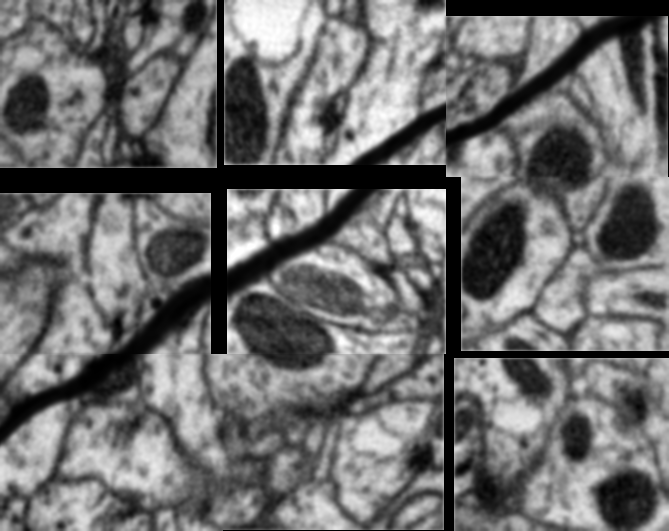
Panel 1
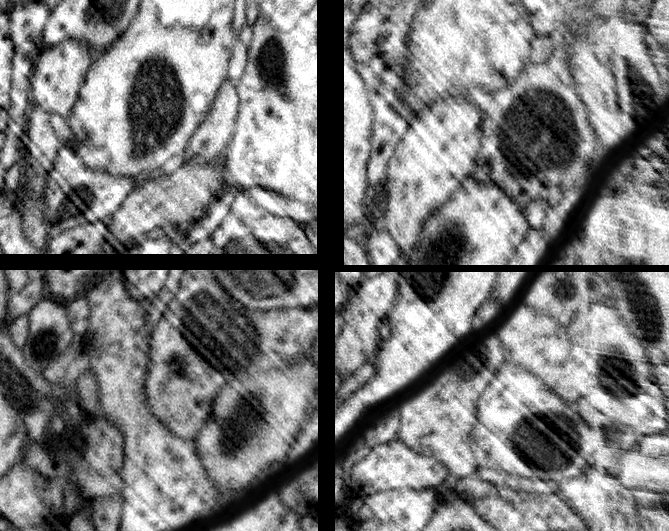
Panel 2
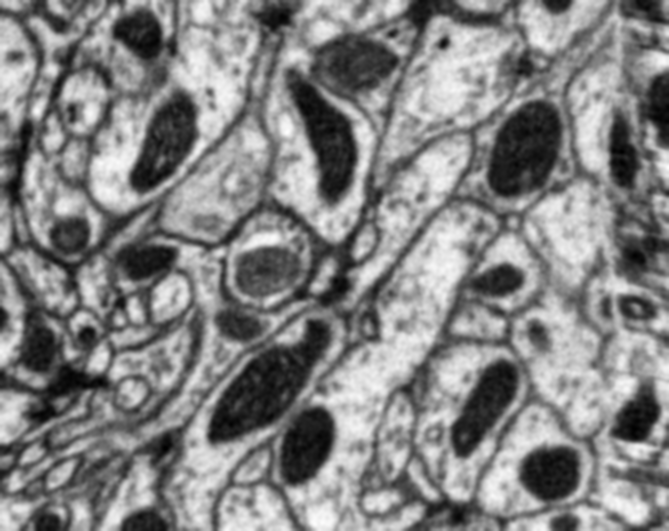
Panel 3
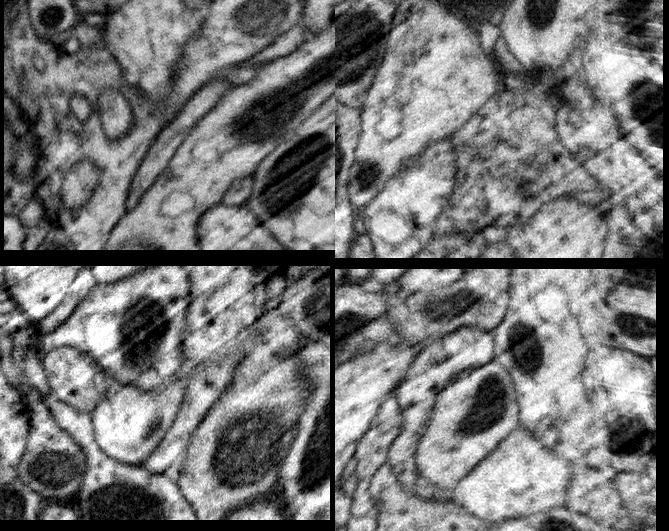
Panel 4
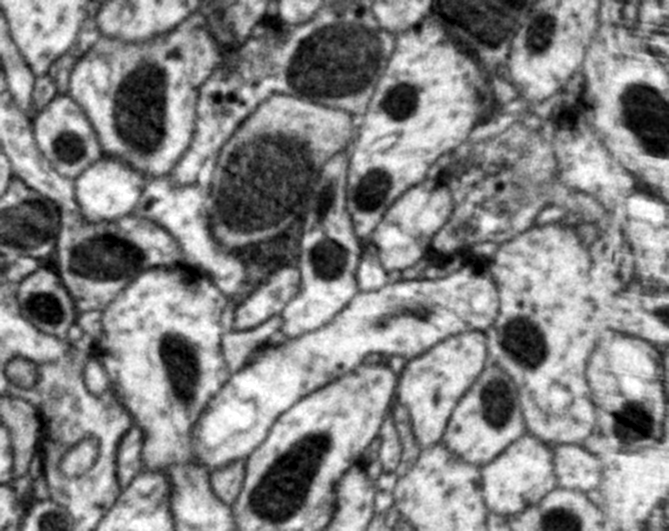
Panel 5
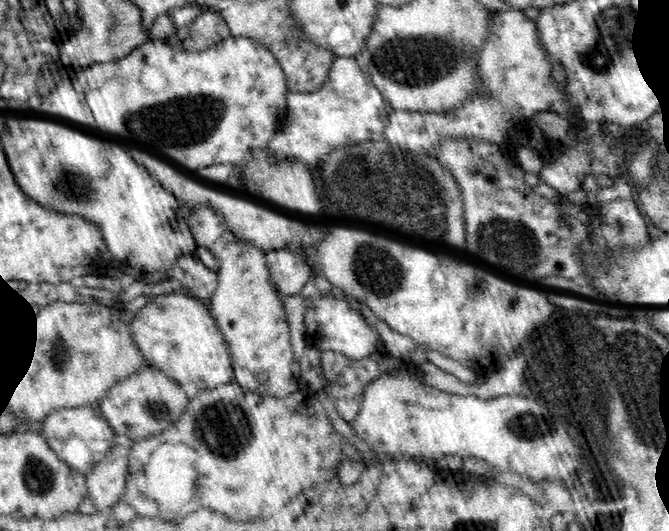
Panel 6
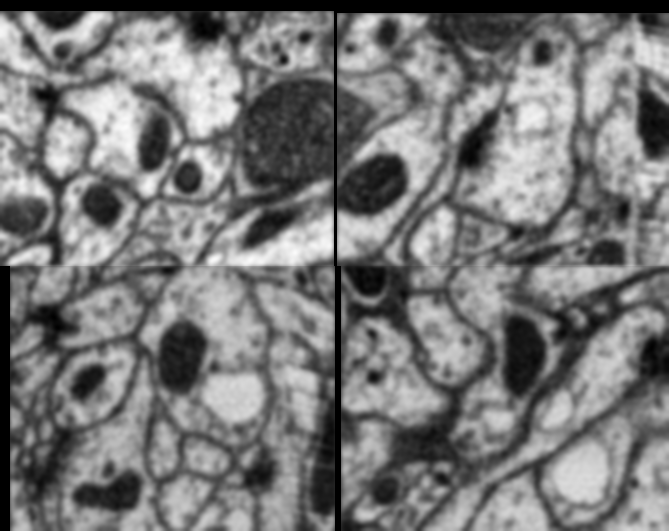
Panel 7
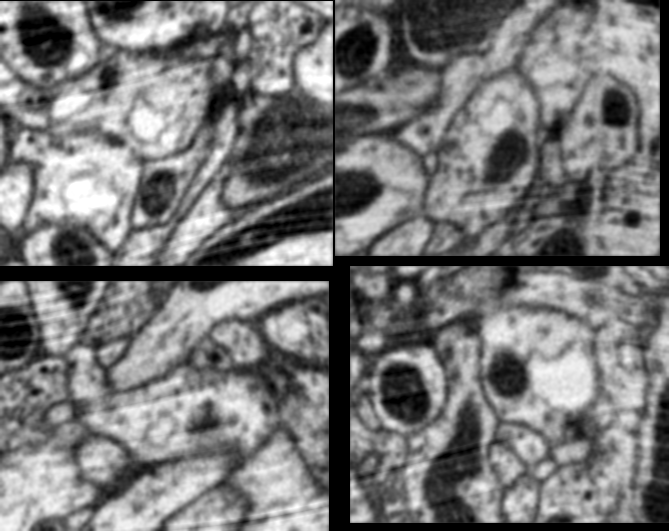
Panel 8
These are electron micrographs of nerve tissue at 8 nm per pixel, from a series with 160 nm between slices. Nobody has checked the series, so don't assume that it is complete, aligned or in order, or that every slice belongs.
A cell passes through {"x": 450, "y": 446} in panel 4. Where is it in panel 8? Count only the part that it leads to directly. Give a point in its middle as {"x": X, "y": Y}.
{"x": 509, "y": 468}

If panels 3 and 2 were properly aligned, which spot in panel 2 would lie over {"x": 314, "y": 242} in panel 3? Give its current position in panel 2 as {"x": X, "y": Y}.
{"x": 298, "y": 236}

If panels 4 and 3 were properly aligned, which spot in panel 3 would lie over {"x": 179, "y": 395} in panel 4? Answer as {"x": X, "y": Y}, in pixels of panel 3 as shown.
{"x": 177, "y": 142}

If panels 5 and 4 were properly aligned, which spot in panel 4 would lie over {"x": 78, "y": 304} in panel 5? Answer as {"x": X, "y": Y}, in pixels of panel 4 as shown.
{"x": 76, "y": 13}

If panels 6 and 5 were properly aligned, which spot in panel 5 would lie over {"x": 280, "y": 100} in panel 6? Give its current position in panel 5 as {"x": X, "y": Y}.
{"x": 168, "y": 271}

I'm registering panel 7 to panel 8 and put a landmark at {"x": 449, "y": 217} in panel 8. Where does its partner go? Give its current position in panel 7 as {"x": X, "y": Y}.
{"x": 468, "y": 221}

